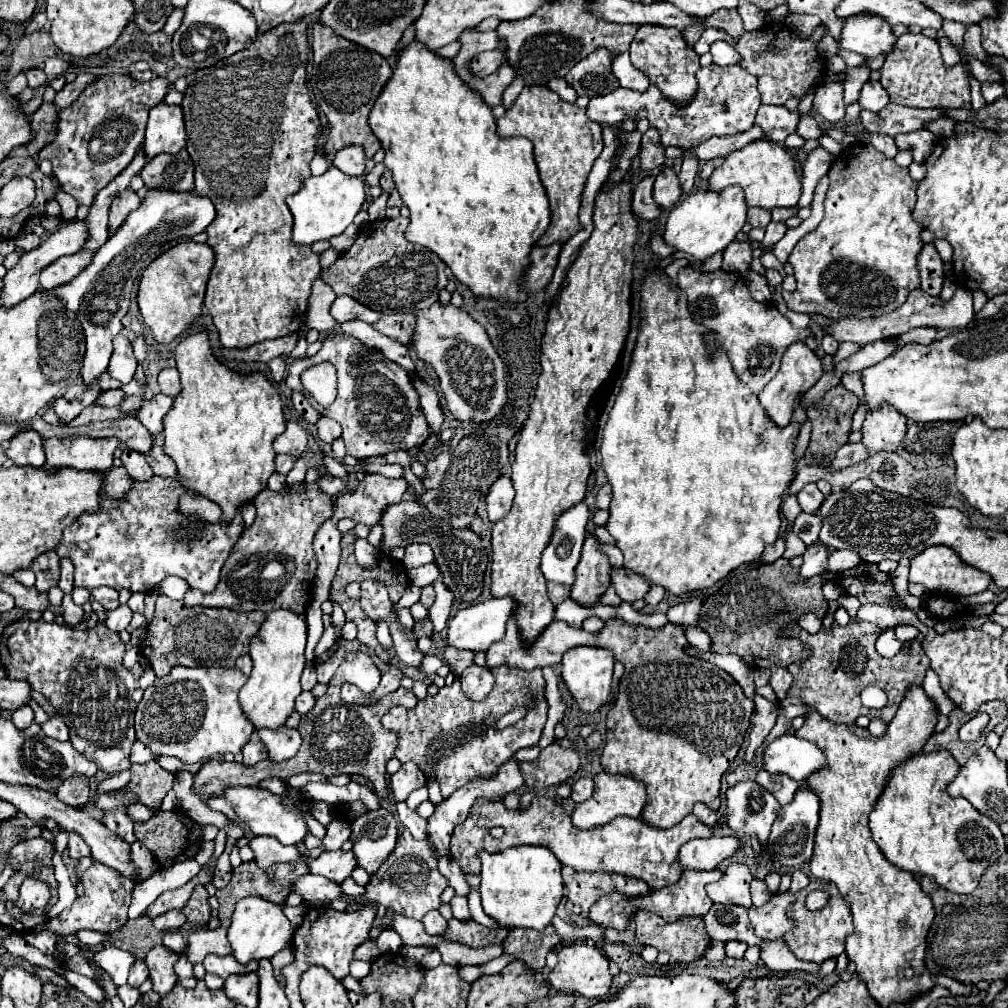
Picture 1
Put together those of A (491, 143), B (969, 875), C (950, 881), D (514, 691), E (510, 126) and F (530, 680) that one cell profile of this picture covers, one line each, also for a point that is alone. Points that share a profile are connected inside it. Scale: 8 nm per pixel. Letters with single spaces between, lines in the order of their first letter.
A
B C
D F
E

